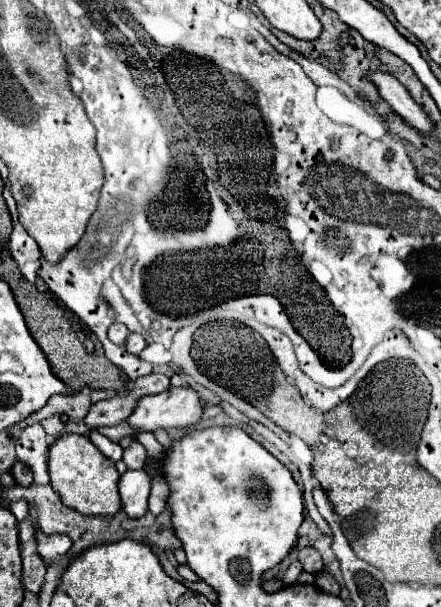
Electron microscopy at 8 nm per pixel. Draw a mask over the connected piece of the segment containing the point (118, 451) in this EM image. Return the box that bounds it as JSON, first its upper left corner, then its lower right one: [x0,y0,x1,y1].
[89,431,123,461]

